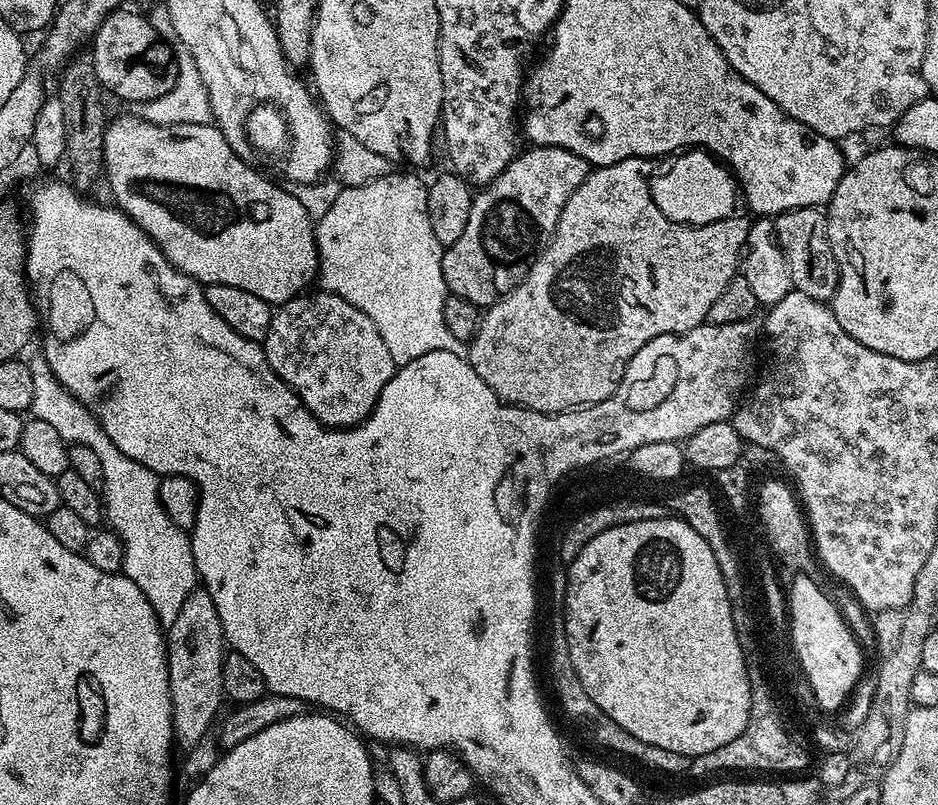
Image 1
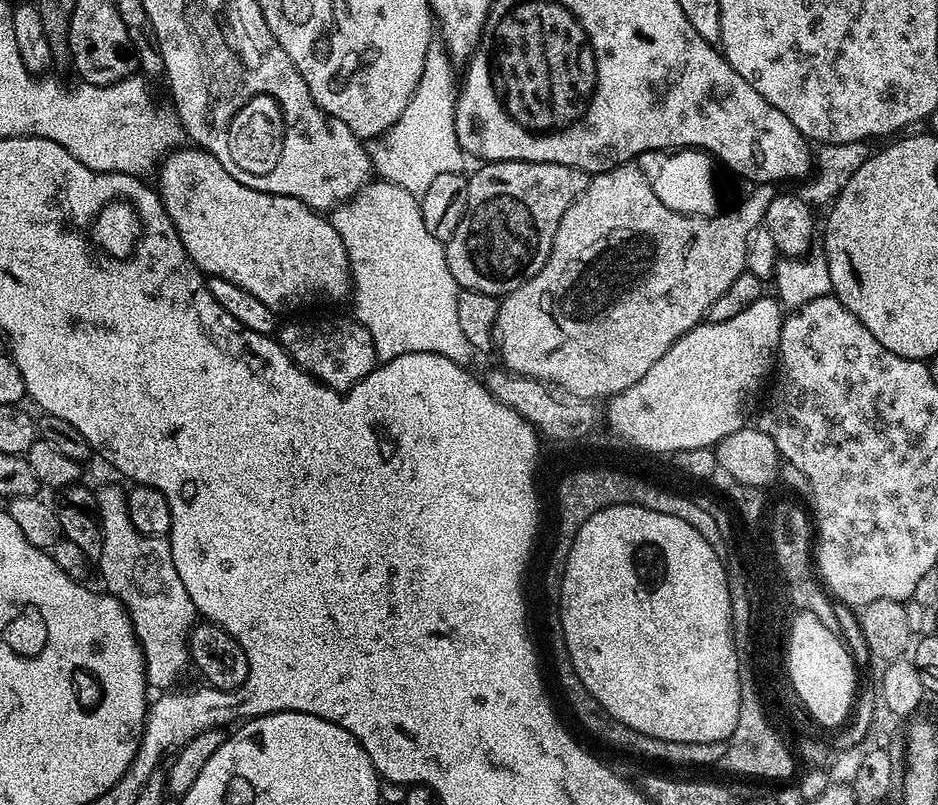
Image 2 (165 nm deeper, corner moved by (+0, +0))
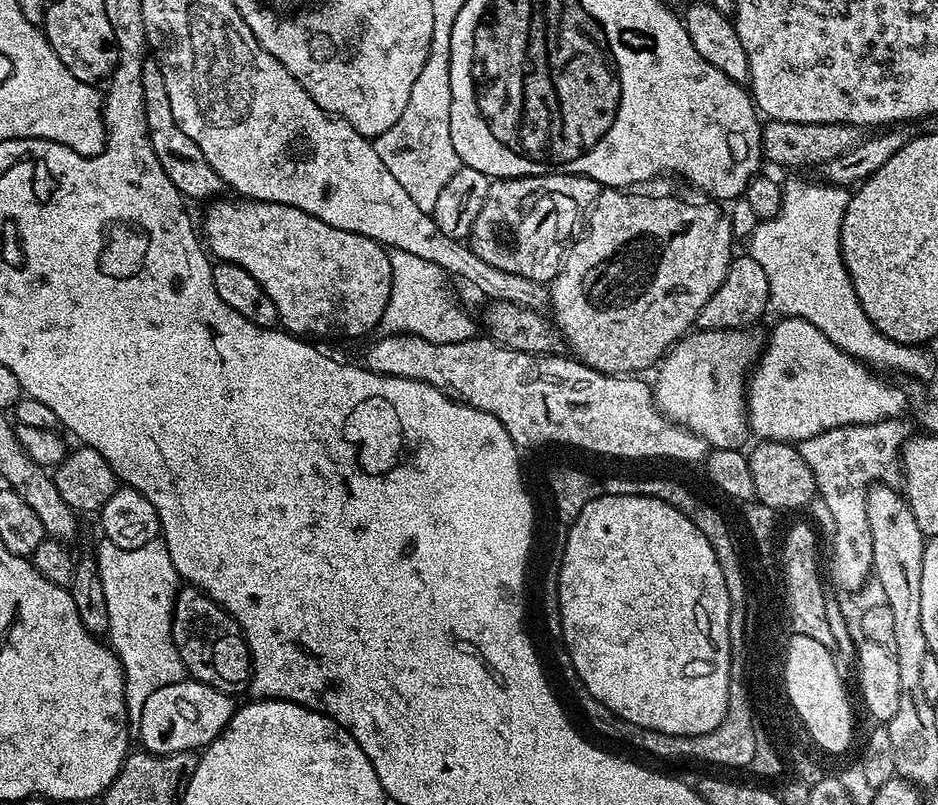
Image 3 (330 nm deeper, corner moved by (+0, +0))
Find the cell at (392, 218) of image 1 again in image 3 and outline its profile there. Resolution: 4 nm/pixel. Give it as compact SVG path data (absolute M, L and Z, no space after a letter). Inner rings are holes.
M393 251L390 255L392 267L392 293L384 311L382 328L388 334L419 336L431 344L446 344L473 339L476 324L456 305L448 293L449 277L434 261L426 261L415 254Z

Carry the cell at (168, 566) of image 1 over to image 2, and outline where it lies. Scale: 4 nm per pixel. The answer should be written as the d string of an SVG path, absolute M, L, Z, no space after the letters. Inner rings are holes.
M112 484L102 485L100 493L96 496L96 508L102 530L102 554L98 567L100 567L100 576L104 579L103 587L128 611L140 649L144 651L144 676L148 680L149 689L171 689L172 683L183 674L184 667L189 667L188 638L198 620L194 602L190 602L190 594L186 594L186 586L182 586L182 578L178 578L178 570L174 570L172 547L168 545L165 537L144 536L134 527L128 513L125 489L115 488Z

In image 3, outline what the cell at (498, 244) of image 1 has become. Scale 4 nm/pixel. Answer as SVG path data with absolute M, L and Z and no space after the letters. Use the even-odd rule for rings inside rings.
M565 172L493 179L488 185L486 202L482 202L478 218L474 218L471 250L490 266L547 285L564 264L571 232L582 220L580 208L587 209L595 204L601 191L601 184L594 182L594 178L571 176Z

